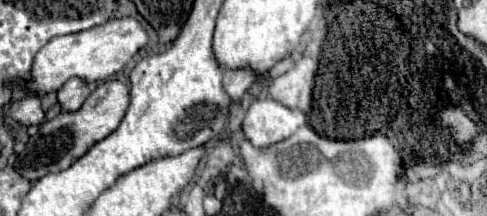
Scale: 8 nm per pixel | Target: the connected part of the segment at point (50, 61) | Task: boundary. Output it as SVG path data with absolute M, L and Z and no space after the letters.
M113 18L91 30L53 38L37 56L33 64L33 78L27 84L27 92L47 94L59 90L69 78L77 76L87 82L107 80L127 66L127 62L149 44L149 34L137 18Z

